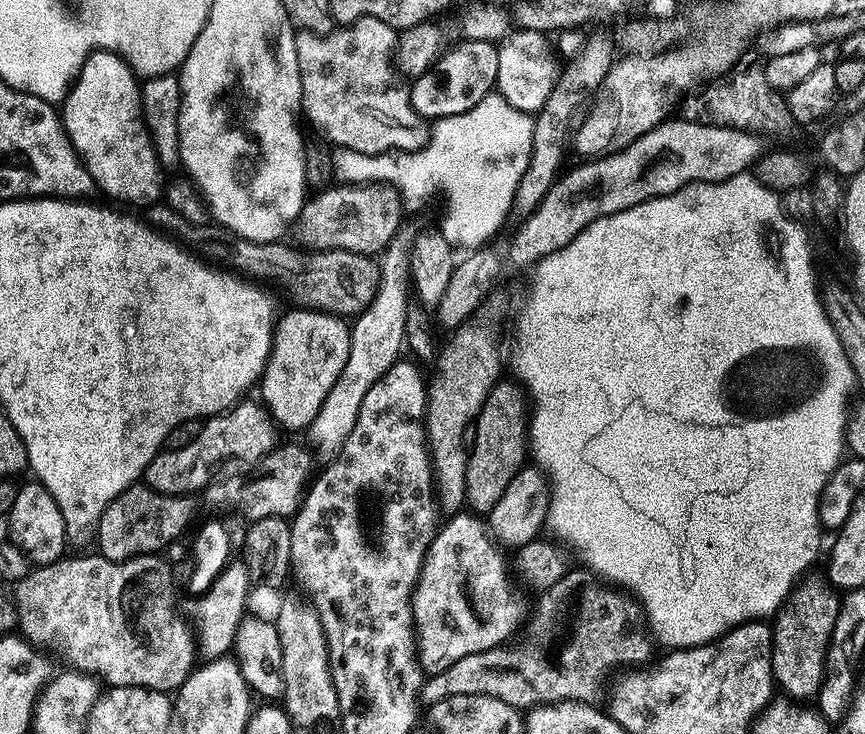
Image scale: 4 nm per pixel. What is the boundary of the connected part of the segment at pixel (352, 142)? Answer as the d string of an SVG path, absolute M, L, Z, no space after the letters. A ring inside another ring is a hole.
M363 16L352 24L323 34L297 31L298 74L302 78L300 107L303 115L308 115L309 122L320 128L336 148L349 148L364 155L380 156L393 150L418 151L427 143L429 121L412 109L409 85L401 79L394 67L397 43L397 29L373 16Z

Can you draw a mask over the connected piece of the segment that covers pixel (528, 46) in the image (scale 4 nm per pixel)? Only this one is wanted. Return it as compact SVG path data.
M514 28L497 43L499 50L497 93L506 98L510 106L529 114L537 113L548 100L558 78L560 66L556 64L549 37L540 31Z

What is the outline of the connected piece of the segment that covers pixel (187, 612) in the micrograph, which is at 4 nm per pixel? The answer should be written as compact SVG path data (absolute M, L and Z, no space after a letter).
M236 558L221 570L212 587L203 595L193 595L188 601L183 601L182 612L190 625L199 655L205 661L219 660L227 657L233 651L236 631L246 617L249 591L253 580L246 570L243 559Z

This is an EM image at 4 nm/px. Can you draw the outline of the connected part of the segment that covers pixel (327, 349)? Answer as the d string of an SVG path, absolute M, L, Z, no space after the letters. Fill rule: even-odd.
M296 306L293 312L275 321L272 329L272 349L264 367L264 374L258 381L259 399L266 407L268 414L286 428L307 429L314 422L318 410L322 410L322 402L334 382L342 374L342 366L346 366L346 358L350 358L350 338L352 330L347 319L330 312L313 312L310 308Z

